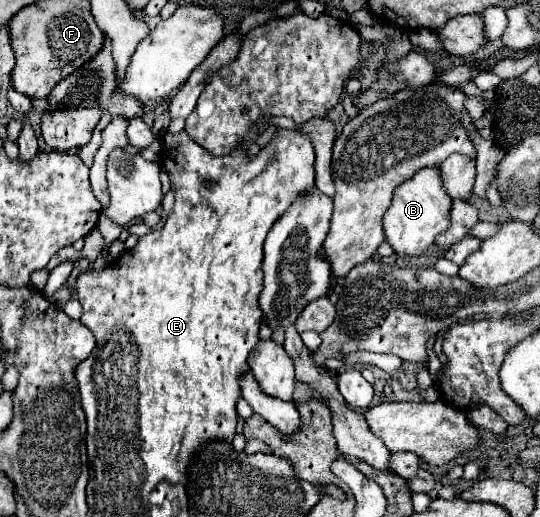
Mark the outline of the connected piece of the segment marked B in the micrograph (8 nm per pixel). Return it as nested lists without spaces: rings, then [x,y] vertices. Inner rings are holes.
[[[428,167],[408,179],[404,185],[396,187],[394,199],[384,215],[386,241],[398,255],[422,255],[434,243],[434,239],[450,225],[452,199],[442,185],[442,171],[438,167]]]

